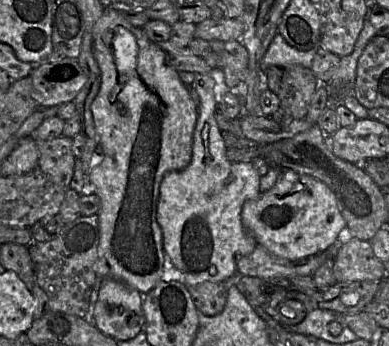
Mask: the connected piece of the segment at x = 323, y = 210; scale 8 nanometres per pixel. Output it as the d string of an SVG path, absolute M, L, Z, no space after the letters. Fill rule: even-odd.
M291 169L282 170L277 183L271 189L243 205L242 221L257 245L263 246L276 257L290 261L302 261L325 251L337 240L341 241L346 232L346 221L331 188L317 178Z

